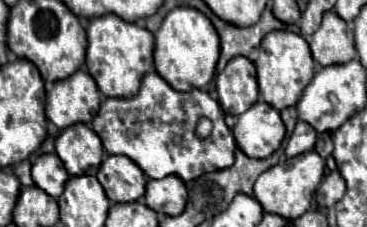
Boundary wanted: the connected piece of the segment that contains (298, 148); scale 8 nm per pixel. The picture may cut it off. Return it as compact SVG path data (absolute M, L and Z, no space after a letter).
M299 120L297 126L295 126L295 132L285 148L285 154L287 158L293 158L295 154L303 154L303 152L309 152L315 148L315 140L317 140L317 132L313 126L309 126L307 122Z

